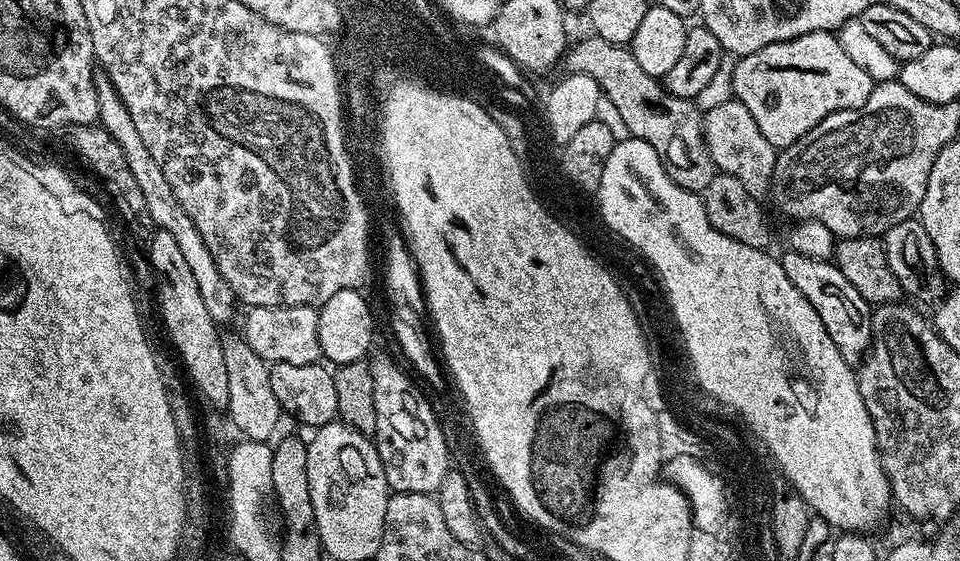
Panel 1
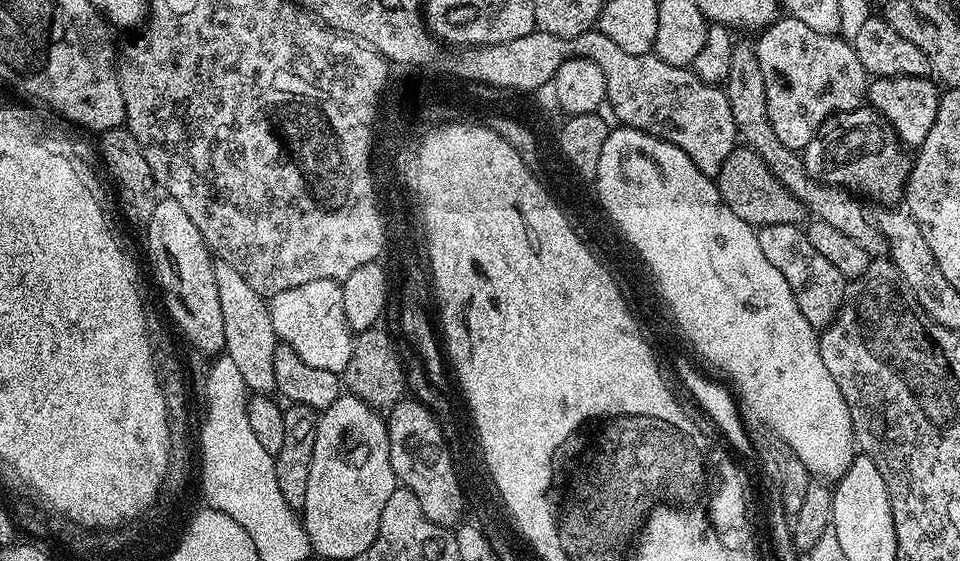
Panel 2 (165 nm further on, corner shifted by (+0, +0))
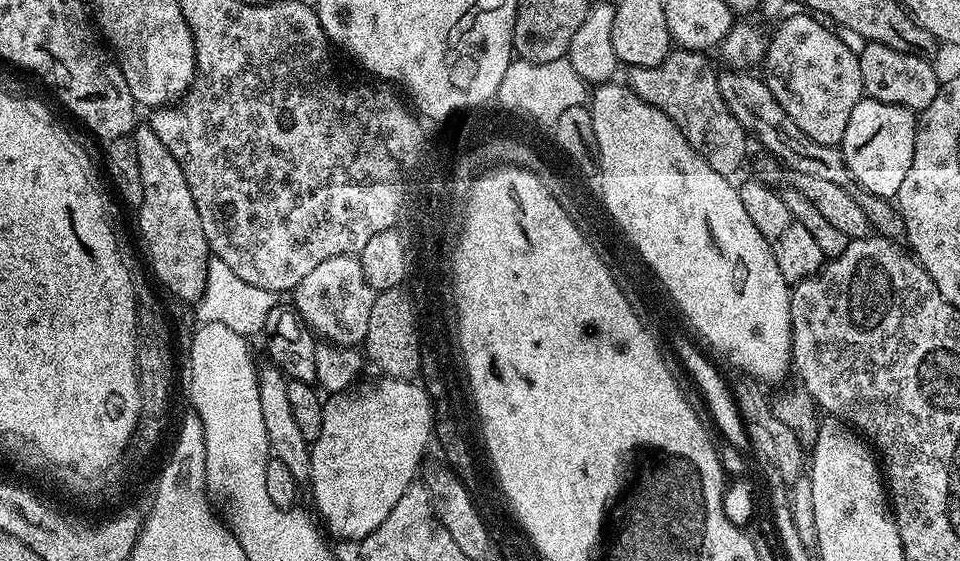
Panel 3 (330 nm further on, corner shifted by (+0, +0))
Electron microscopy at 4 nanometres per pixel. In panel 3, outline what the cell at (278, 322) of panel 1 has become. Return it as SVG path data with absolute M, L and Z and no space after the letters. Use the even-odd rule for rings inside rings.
M355 255L326 258L311 274L306 274L294 290L294 307L317 337L346 348L363 345L366 326L370 326L370 306L376 292L367 284L366 275Z

